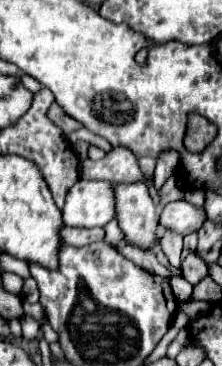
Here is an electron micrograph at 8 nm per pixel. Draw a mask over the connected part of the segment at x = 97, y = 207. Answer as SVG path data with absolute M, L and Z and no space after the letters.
M78 180L66 194L62 216L66 226L106 226L114 218L112 184L100 180Z

